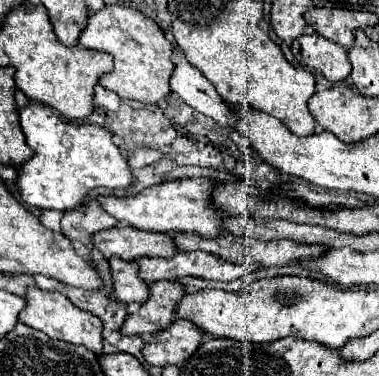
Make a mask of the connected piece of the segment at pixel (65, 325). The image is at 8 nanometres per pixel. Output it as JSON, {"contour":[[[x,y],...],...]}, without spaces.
{"contour":[[[27,286],[25,302],[27,302],[27,306],[23,308],[23,312],[19,316],[19,322],[23,322],[25,326],[31,326],[35,330],[45,332],[53,340],[65,340],[69,344],[81,344],[95,354],[103,354],[101,320],[97,316],[79,310],[61,292],[45,292],[45,290],[39,290],[37,286]]]}

